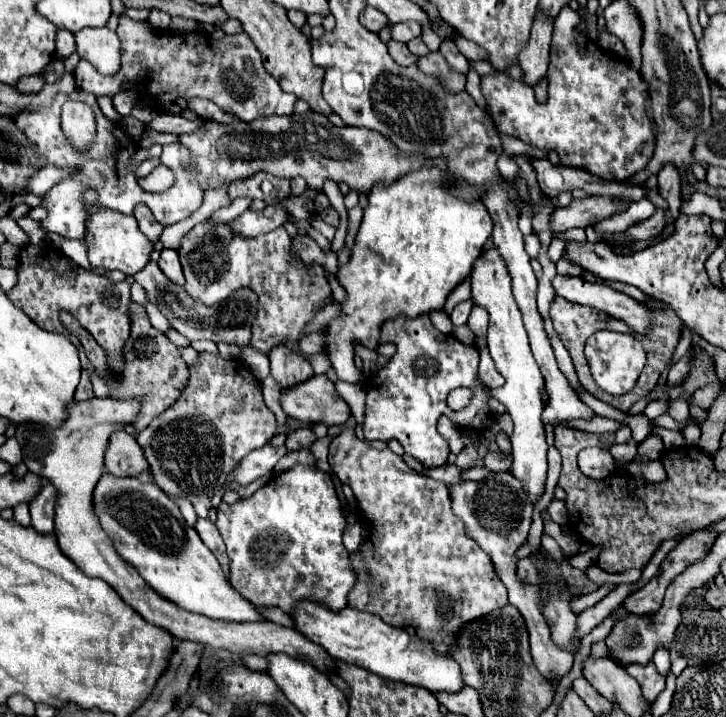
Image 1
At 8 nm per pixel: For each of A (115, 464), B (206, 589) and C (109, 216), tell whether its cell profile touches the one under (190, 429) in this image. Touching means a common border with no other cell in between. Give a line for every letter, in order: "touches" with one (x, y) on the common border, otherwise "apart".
A: touches (142, 453)
B: touches (163, 491)
C: apart

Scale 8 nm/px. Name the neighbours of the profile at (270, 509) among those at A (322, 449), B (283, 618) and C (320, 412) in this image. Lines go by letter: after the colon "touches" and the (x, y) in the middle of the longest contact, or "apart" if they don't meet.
A: touches (322, 470)
B: touches (273, 606)
C: apart

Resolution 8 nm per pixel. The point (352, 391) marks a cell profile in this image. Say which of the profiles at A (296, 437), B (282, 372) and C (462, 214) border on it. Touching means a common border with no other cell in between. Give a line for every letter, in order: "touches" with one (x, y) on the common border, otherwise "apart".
A: apart
B: apart
C: touches (349, 382)

